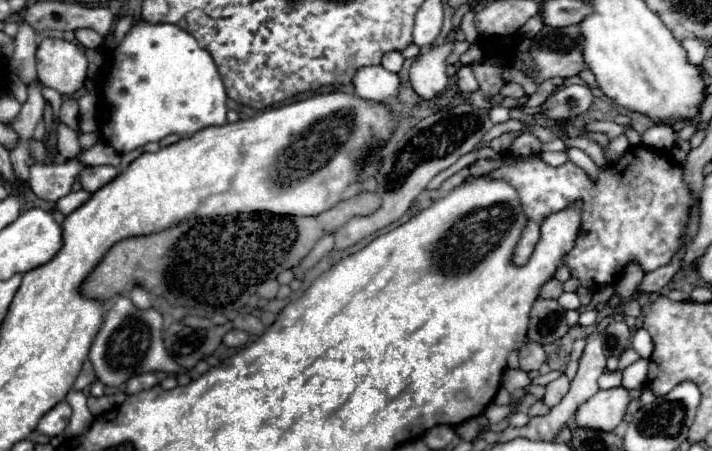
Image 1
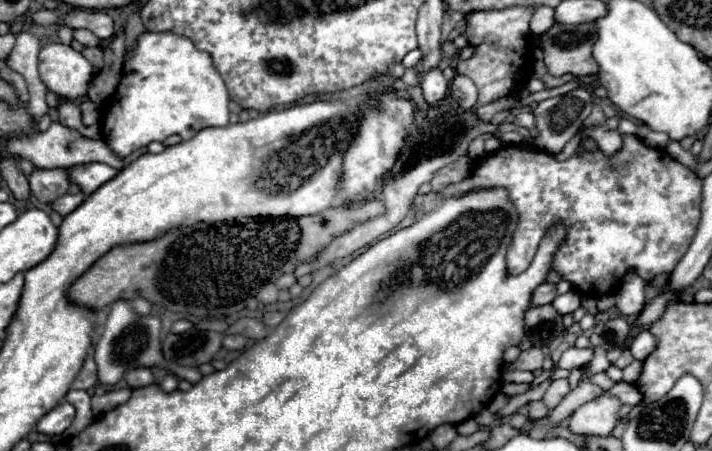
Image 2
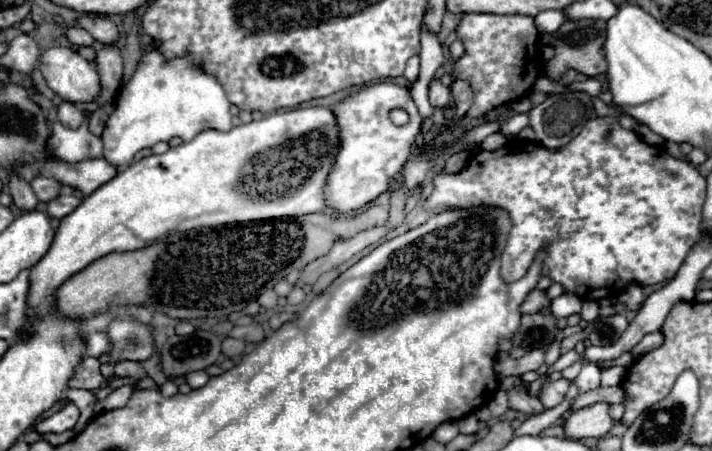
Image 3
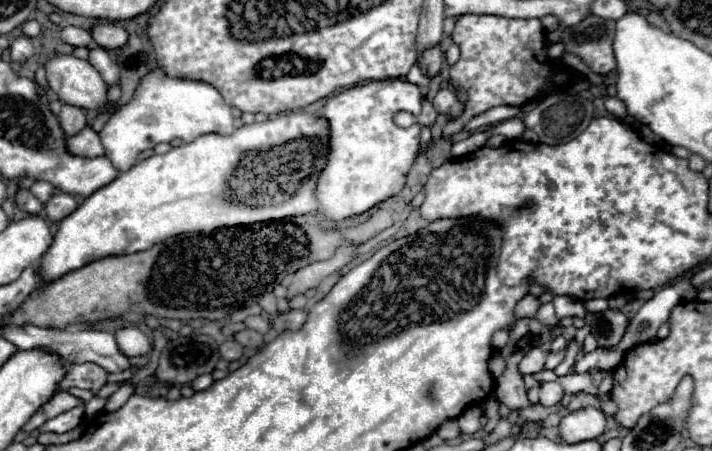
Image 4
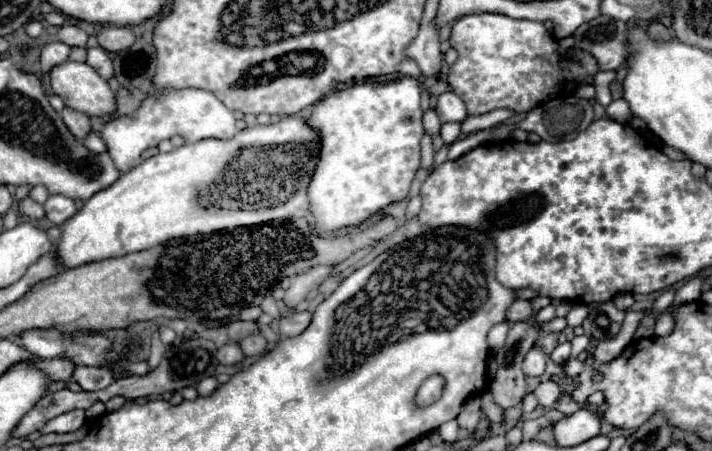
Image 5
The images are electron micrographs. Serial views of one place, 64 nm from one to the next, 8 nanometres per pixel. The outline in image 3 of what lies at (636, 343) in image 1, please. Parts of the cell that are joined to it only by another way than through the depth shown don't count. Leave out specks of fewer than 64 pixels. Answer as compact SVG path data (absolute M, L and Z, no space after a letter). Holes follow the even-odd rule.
M654 332L654 334L648 334L648 336L644 336L638 344L636 344L636 348L632 350L632 356L640 356L640 354L644 354L644 352L648 352L648 350L654 350L654 348L658 348L660 344L662 344L662 340L664 340L664 336L662 336L662 332Z

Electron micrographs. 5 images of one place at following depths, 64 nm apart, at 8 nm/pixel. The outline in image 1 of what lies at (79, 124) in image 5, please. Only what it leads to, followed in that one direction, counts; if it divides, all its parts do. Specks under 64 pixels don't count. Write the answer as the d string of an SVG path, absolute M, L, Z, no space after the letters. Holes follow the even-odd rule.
M66 98L62 108L60 108L60 122L70 126L72 130L78 130L78 114L80 114L78 102L72 98Z

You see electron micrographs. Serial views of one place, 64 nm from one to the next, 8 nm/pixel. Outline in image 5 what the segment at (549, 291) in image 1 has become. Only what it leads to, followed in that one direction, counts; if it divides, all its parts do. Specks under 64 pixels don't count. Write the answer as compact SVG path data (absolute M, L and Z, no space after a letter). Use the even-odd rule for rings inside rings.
M516 300L506 312L506 322L510 322L510 324L522 322L522 320L530 320L530 318L532 318L532 310L530 310L530 302L528 300Z

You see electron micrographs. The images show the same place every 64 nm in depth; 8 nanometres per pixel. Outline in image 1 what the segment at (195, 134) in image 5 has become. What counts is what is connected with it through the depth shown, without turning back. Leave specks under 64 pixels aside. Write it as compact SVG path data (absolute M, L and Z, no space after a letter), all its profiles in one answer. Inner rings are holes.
M140 22L130 28L122 44L112 50L108 74L104 78L104 84L100 88L100 94L104 90L104 104L100 100L98 110L98 126L100 134L104 130L106 142L120 154L132 152L136 148L142 148L148 142L160 142L168 134L178 134L180 138L190 138L202 128L208 126L222 126L226 122L226 90L222 76L212 60L212 56L202 50L196 40L180 30L174 24L146 24Z

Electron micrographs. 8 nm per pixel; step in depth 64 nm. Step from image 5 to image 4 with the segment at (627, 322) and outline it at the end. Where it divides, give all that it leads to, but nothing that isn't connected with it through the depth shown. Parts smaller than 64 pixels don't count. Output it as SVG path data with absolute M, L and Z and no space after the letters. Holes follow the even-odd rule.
M596 348L594 352L586 354L582 360L574 364L574 372L584 374L590 368L602 368L602 370L612 370L616 364L620 364L624 358L624 352L612 350L612 348Z

